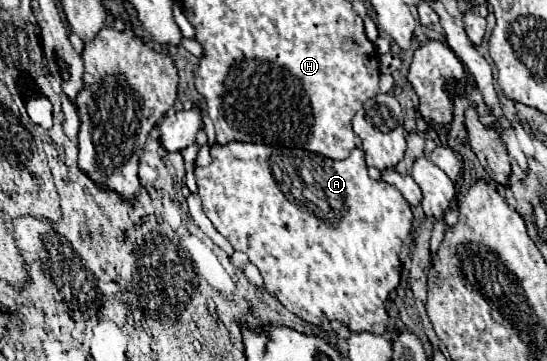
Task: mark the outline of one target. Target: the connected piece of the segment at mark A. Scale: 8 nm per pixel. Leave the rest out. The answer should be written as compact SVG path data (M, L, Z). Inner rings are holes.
M229 142L229 144L213 144L211 146L211 164L201 168L195 168L195 178L197 178L197 186L199 186L199 196L203 202L203 210L207 214L207 218L213 222L215 230L219 234L223 234L229 244L239 250L245 252L249 262L255 264L263 276L265 282L265 290L275 296L289 312L297 314L301 320L311 322L311 324L325 324L325 322L333 322L339 320L341 324L345 324L351 332L371 332L371 334L381 334L387 326L387 298L389 292L397 288L399 284L399 274L401 274L401 260L399 260L399 252L403 246L403 240L407 240L407 236L411 234L411 222L413 222L413 214L411 214L411 206L409 202L401 196L401 192L397 192L397 188L393 188L391 184L383 182L383 180L373 180L367 174L367 164L365 164L365 154L363 150L355 148L349 158L345 160L331 160L325 158L321 154L313 154L313 152L301 152L301 150L289 150L289 148L277 148L271 144L253 144L253 142Z

